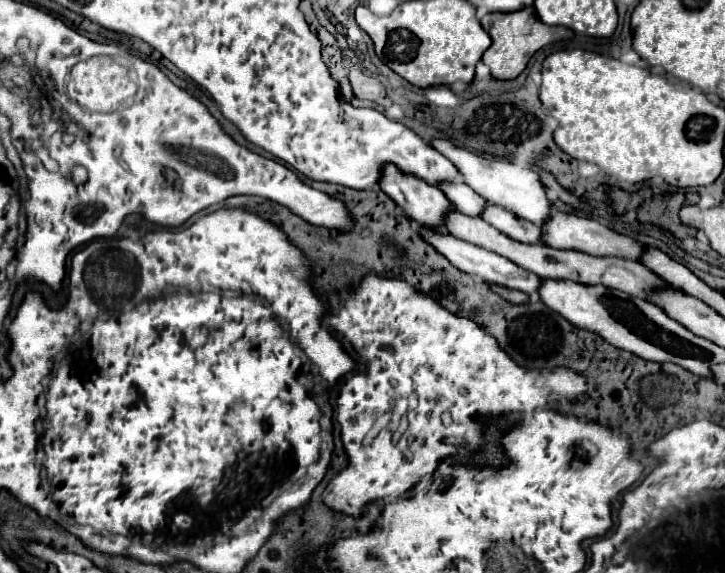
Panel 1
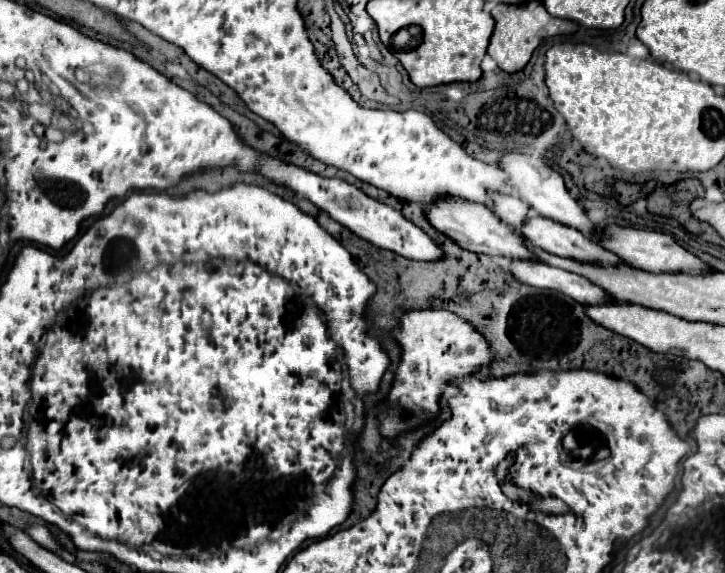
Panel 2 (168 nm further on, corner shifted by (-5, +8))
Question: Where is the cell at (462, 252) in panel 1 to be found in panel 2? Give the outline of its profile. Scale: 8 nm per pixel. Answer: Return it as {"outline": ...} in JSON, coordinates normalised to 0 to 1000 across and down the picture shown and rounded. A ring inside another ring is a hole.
{"outline":[[[698,454],[695,471],[717,496],[734,503],[767,506],[792,520],[800,531],[828,531],[830,524],[844,524],[839,510],[822,503],[819,496],[806,489],[806,482],[794,482],[772,468],[761,468],[742,454]]]}

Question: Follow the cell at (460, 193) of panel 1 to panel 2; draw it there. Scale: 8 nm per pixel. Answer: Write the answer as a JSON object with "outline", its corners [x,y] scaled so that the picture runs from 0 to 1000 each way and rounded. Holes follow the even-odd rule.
{"outline":[[[673,335],[676,346],[676,366],[690,377],[692,387],[698,387],[706,398],[717,398],[723,380],[731,373],[731,363],[712,342],[698,342],[692,335]]]}

